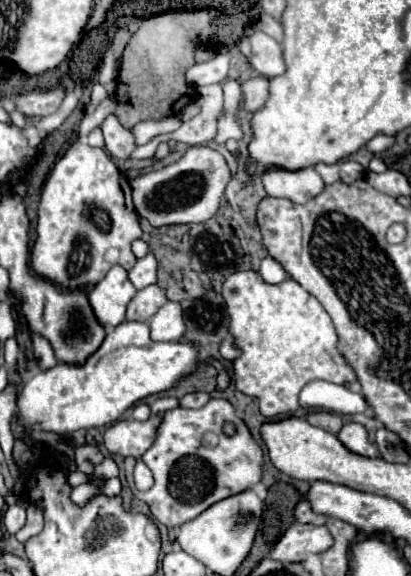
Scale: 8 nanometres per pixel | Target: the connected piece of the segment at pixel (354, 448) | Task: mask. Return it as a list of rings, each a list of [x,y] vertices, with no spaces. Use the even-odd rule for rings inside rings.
[[[345,424],[337,434],[341,444],[353,454],[361,454],[367,458],[377,458],[377,446],[367,440],[367,430],[361,424]]]

